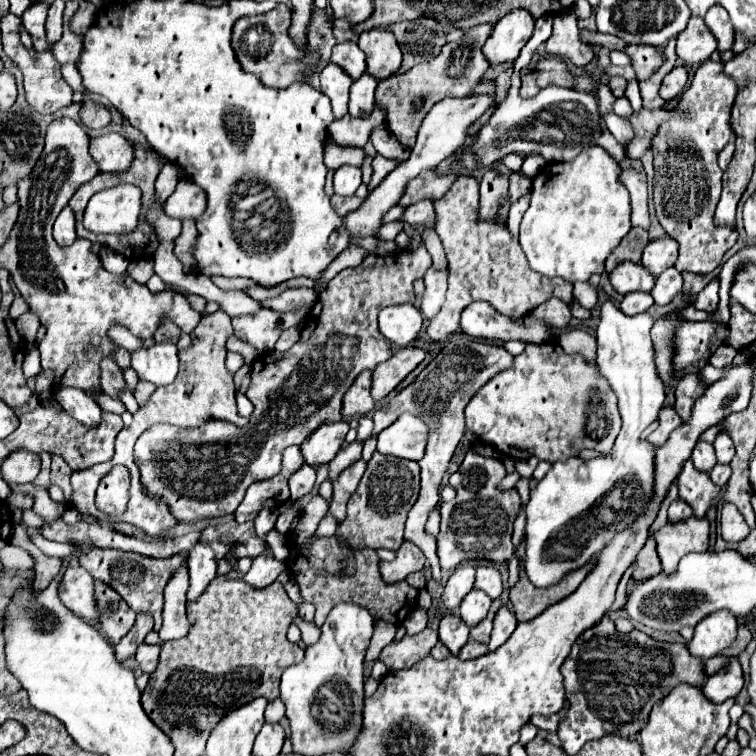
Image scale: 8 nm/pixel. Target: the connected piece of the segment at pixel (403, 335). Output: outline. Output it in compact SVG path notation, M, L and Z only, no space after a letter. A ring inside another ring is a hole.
M396 304L380 312L380 332L398 346L408 346L422 328L422 314L414 304Z

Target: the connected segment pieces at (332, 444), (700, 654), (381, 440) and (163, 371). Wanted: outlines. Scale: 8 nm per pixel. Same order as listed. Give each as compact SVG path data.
M340 420L340 422L326 422L322 424L312 436L308 436L308 440L304 440L302 454L306 464L310 466L320 466L320 464L328 464L338 450L344 444L344 438L348 434L350 426L348 422Z
M714 612L712 616L706 616L696 628L694 638L688 642L688 650L692 656L700 660L708 660L722 650L726 650L738 634L738 622L730 612Z
M412 414L400 416L378 434L378 452L406 460L420 460L428 438L428 426Z
M154 344L132 352L132 368L140 380L156 386L170 384L178 374L178 347L176 344Z

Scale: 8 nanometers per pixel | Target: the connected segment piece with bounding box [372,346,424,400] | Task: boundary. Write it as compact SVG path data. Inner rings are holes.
M416 346L398 348L390 360L376 366L372 374L372 398L382 400L392 392L420 362L424 360L424 350Z

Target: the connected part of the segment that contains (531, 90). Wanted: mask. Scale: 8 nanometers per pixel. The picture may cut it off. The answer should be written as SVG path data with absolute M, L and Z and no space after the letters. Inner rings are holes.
M542 58L536 68L522 76L522 90L524 98L534 98L542 88L558 84L558 86L572 86L572 74L566 70L566 64L560 58Z

